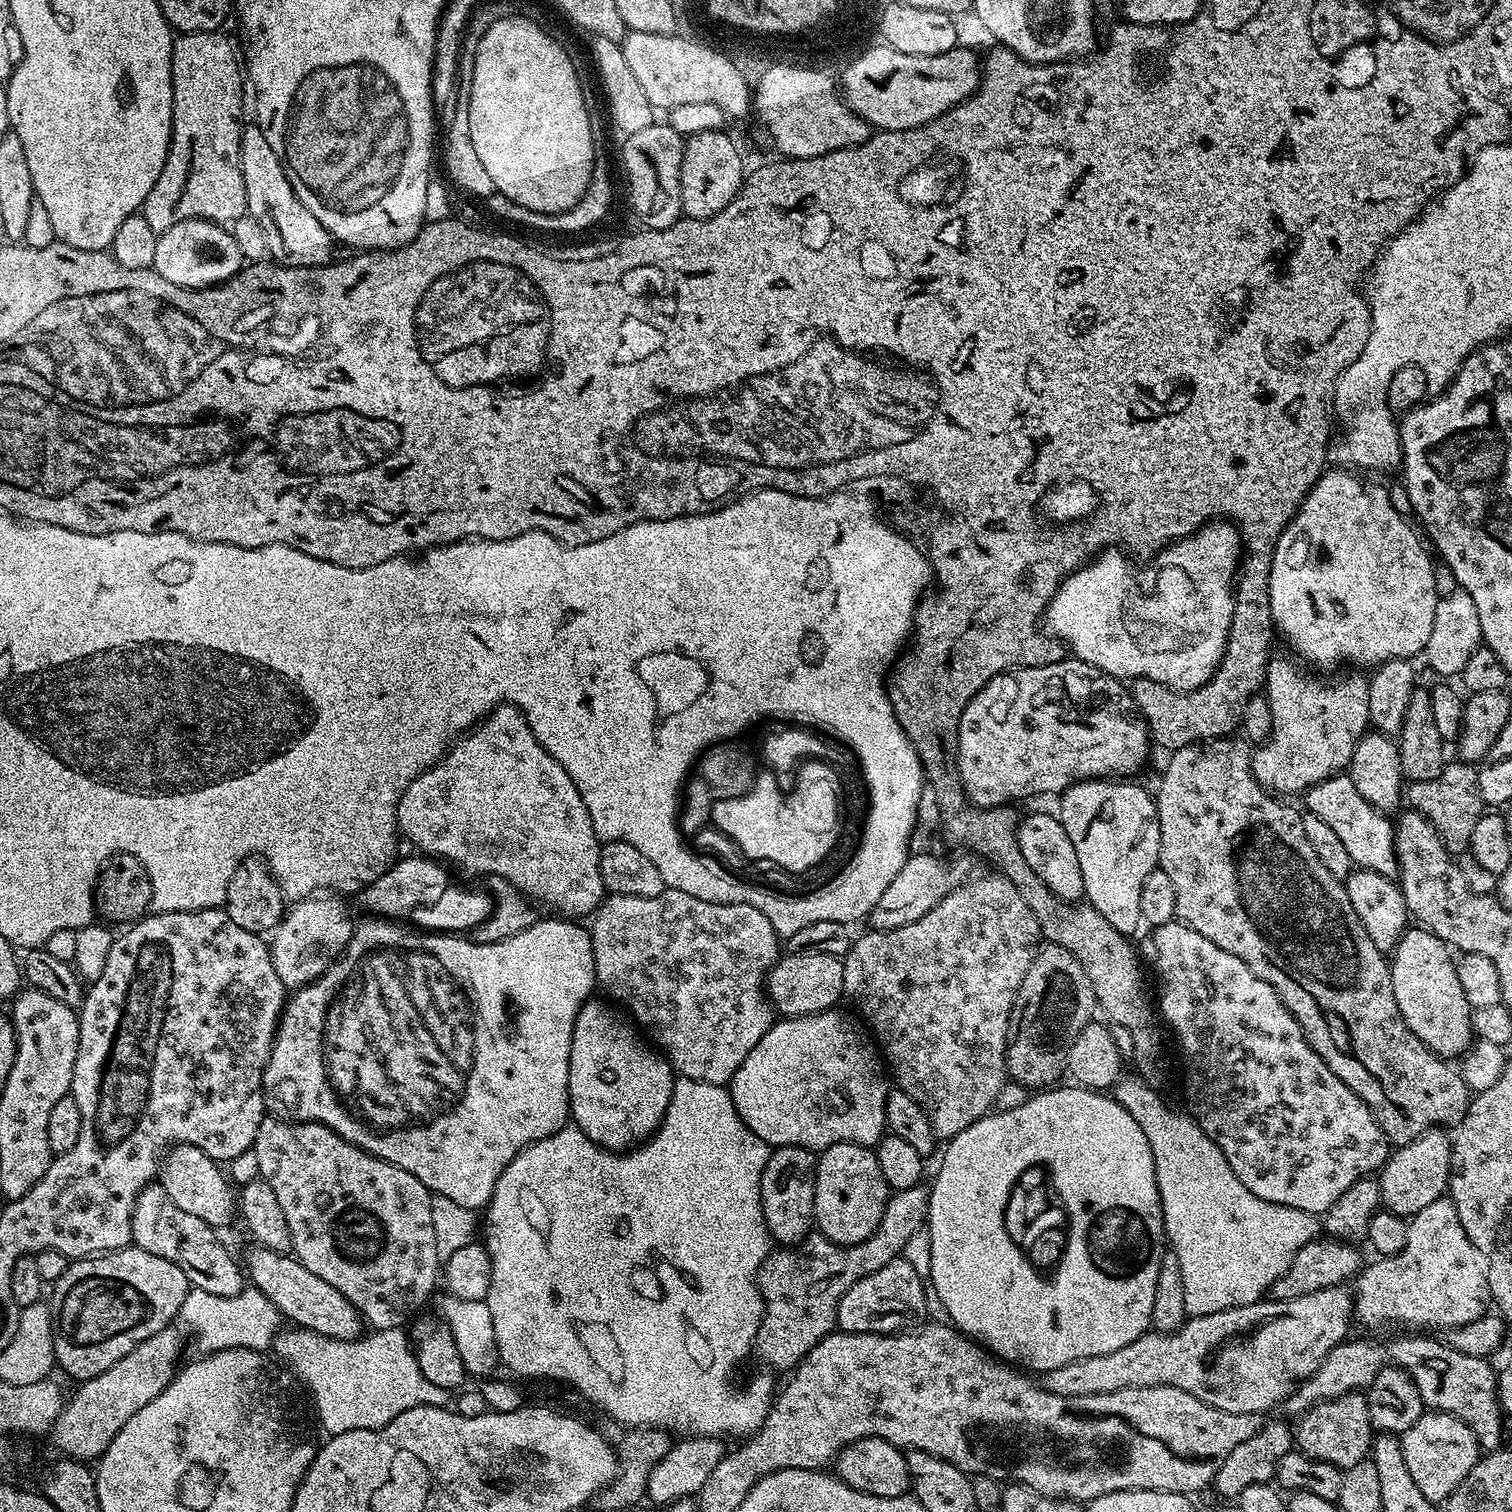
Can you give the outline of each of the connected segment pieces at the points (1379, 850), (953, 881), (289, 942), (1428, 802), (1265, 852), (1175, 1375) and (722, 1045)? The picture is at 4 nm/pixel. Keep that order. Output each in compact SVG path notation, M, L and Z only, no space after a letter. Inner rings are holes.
M1337 774L1328 780L1312 785L1303 793L1304 808L1314 813L1334 834L1338 834L1350 853L1353 865L1356 868L1374 870L1383 876L1395 877L1396 866L1396 838L1394 824L1385 813L1378 811L1362 794L1358 794L1358 786L1354 786L1352 777L1347 774Z
M956 854L948 865L944 865L936 856L909 855L902 870L898 870L894 882L890 882L886 890L882 890L882 898L878 898L878 902L874 902L874 906L868 912L867 927L873 932L885 932L898 926L906 926L910 922L918 922L918 918L934 910L934 906L938 906L942 898L946 898L960 885L968 883L973 875L971 859L973 860L971 855Z
M313 894L306 900L295 901L284 912L279 924L270 936L270 951L274 970L282 978L285 989L297 990L311 983L316 977L316 964L324 952L340 955L351 942L354 933L354 920L348 917L343 906L332 894ZM272 938L272 940L271 940Z
M1468 762L1455 763L1447 763L1434 779L1411 783L1406 794L1412 800L1411 809L1430 821L1451 855L1459 856L1469 849L1474 826L1484 813L1484 803L1477 790L1477 767Z
M1221 738L1206 740L1203 744L1191 744L1185 748L1175 749L1164 768L1164 777L1160 780L1160 789L1155 789L1156 813L1160 827L1160 863L1158 865L1170 877L1174 885L1174 910L1176 920L1190 930L1202 934L1202 938L1210 938L1214 946L1242 958L1246 966L1262 982L1266 982L1280 996L1280 1000L1292 1011L1292 1017L1298 1022L1306 1042L1334 1070L1362 1102L1366 1102L1368 1109L1374 1114L1378 1126L1388 1135L1393 1145L1401 1146L1417 1139L1424 1132L1439 1129L1441 1126L1455 1126L1466 1114L1470 1103L1470 1090L1464 1079L1460 1077L1460 1069L1455 1063L1449 1062L1443 1056L1436 1056L1420 1039L1406 1026L1402 1014L1398 1010L1398 1002L1394 998L1392 985L1392 970L1385 953L1382 953L1370 942L1370 934L1362 922L1358 922L1358 914L1354 914L1354 906L1350 906L1350 894L1346 894L1344 881L1334 878L1322 862L1318 862L1318 854L1314 854L1314 846L1306 839L1306 830L1302 830L1302 815L1291 808L1291 803L1281 797L1267 792L1254 778L1252 773L1252 758L1250 744L1247 739Z
M1322 1290L1314 1294L1302 1294L1302 1298L1274 1300L1261 1298L1255 1304L1241 1308L1222 1310L1218 1314L1206 1314L1185 1319L1176 1332L1163 1333L1149 1330L1139 1336L1130 1346L1114 1350L1114 1354L1098 1354L1094 1358L1078 1358L1078 1362L1066 1362L1058 1370L1043 1373L1042 1387L1050 1394L1085 1396L1110 1394L1126 1387L1170 1386L1194 1394L1206 1406L1226 1410L1230 1414L1264 1414L1267 1408L1283 1405L1284 1401L1304 1381L1320 1369L1320 1364L1334 1346L1343 1344L1349 1335L1350 1322L1354 1318L1354 1296L1351 1291L1340 1300L1316 1300L1322 1298Z
M665 887L664 892L654 898L605 895L604 899L600 901L600 907L591 917L590 931L594 970L596 971L596 983L599 991L604 991L605 997L613 996L618 1003L628 1007L629 1014L627 1013L627 1015L645 1033L648 1031L652 1035L650 1037L651 1043L663 1053L668 1063L683 1079L722 1085L731 1082L738 1066L742 1066L742 1062L746 1062L746 1054L750 1054L750 1050L754 1050L754 1046L758 1046L760 1039L770 1031L774 1023L774 1009L766 995L766 977L772 965L781 955L782 940L781 937L777 936L774 926L770 926L770 918L766 918L766 914L762 914L762 910L749 904L706 902L702 898L694 898L694 894L686 894L682 890Z

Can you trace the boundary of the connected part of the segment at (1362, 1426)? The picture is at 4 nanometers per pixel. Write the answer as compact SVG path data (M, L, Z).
M1363 1391L1349 1392L1337 1400L1325 1400L1322 1404L1299 1417L1294 1428L1294 1444L1305 1456L1321 1460L1341 1470L1353 1467L1369 1455L1374 1439L1373 1411L1370 1400Z

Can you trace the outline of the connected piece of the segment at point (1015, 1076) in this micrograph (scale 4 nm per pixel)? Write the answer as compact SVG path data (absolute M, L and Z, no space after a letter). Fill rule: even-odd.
M1045 943L1037 948L1036 956L1030 962L1030 970L1026 970L1026 978L1022 978L1022 986L1018 986L1018 994L1014 998L1014 1006L1008 1023L1008 1049L1004 1052L1004 1066L1007 1075L1017 1084L1029 1090L1044 1090L1055 1085L1061 1075L1065 1075L1068 1066L1068 1051L1078 1038L1078 1034L1093 1019L1092 1011L1097 1011L1096 995L1090 986L1090 978L1086 978L1086 970L1066 950L1057 944Z

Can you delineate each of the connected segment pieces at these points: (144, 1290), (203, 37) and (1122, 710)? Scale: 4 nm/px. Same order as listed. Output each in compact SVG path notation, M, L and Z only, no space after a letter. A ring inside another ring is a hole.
M135 1246L73 1259L51 1288L56 1364L76 1382L110 1370L138 1342L146 1342L158 1330L169 1327L179 1317L182 1302L190 1291L186 1274L174 1262Z
M223 31L219 32L181 32L172 41L172 142L168 145L168 157L166 162L162 166L162 174L158 174L158 182L154 182L154 186L150 190L150 194L144 200L144 207L142 209L142 215L146 218L146 222L149 226L153 228L157 234L170 230L170 226L174 226L178 222L186 222L187 220L212 220L216 224L223 224L225 226L230 226L238 218L249 215L248 210L248 191L246 190L246 182L242 178L242 166L240 165L240 133L242 131L242 123L240 124L240 115L244 112L244 84L246 88L246 80L242 75L242 64L238 59L238 52L232 49L232 44L230 41L224 37L225 33Z
M1065 658L1059 660L1057 664L1040 664L1036 668L1013 668L990 678L987 686L968 703L960 719L956 765L960 771L960 781L964 792L969 800L977 808L990 809L1011 805L1016 802L1012 800L1024 800L1027 796L1034 795L1035 792L1062 794L1071 784L1076 784L1079 780L1135 777L1132 775L1148 760L1148 748L1150 749L1150 737L1147 723L1144 717L1136 711L1136 704L1132 700L1131 691L1126 690L1125 681L1117 680L1115 676L1106 675L1102 670L1098 670L1098 666L1085 660Z

